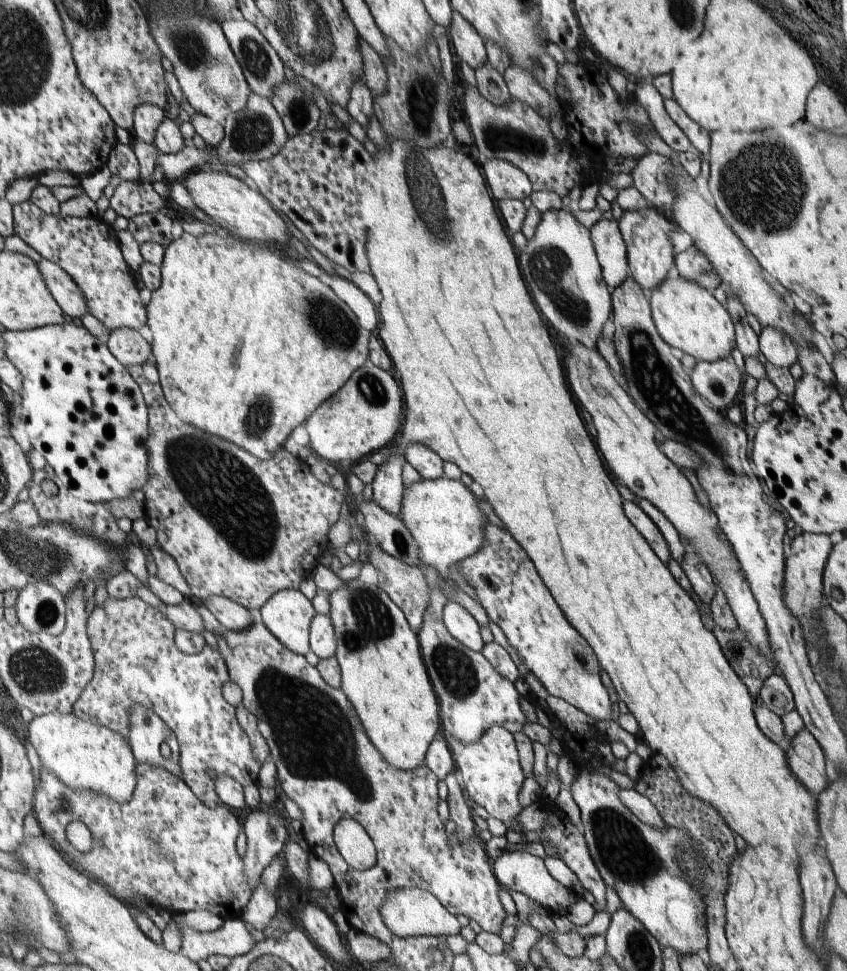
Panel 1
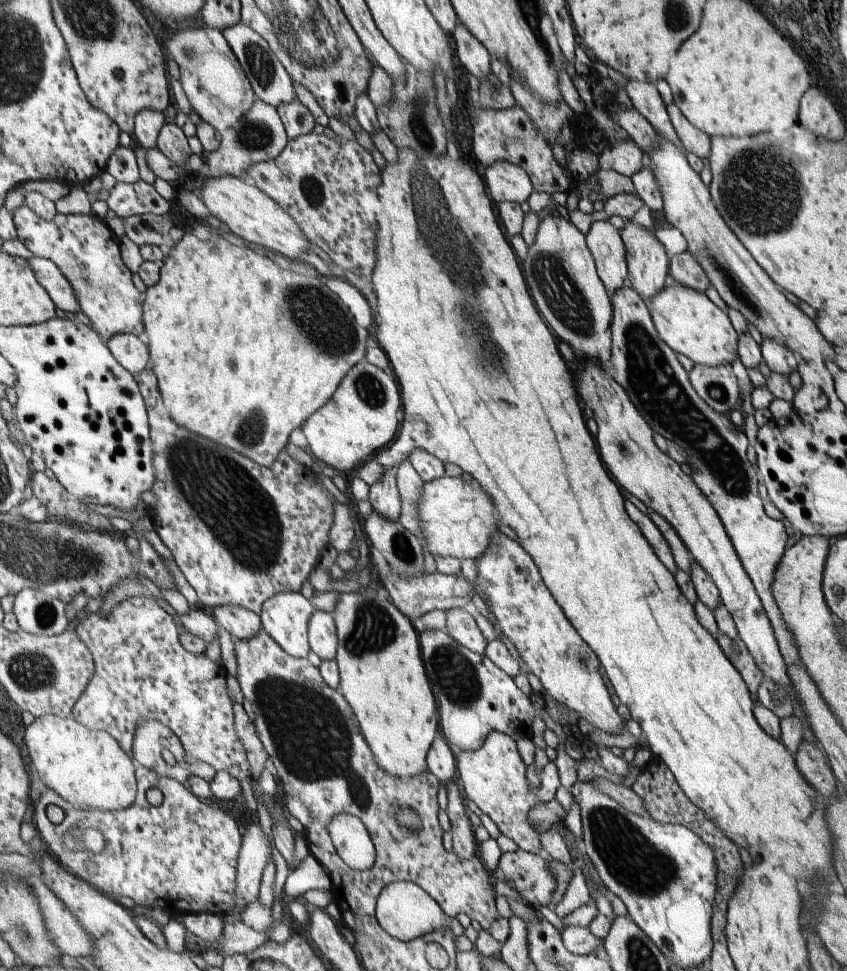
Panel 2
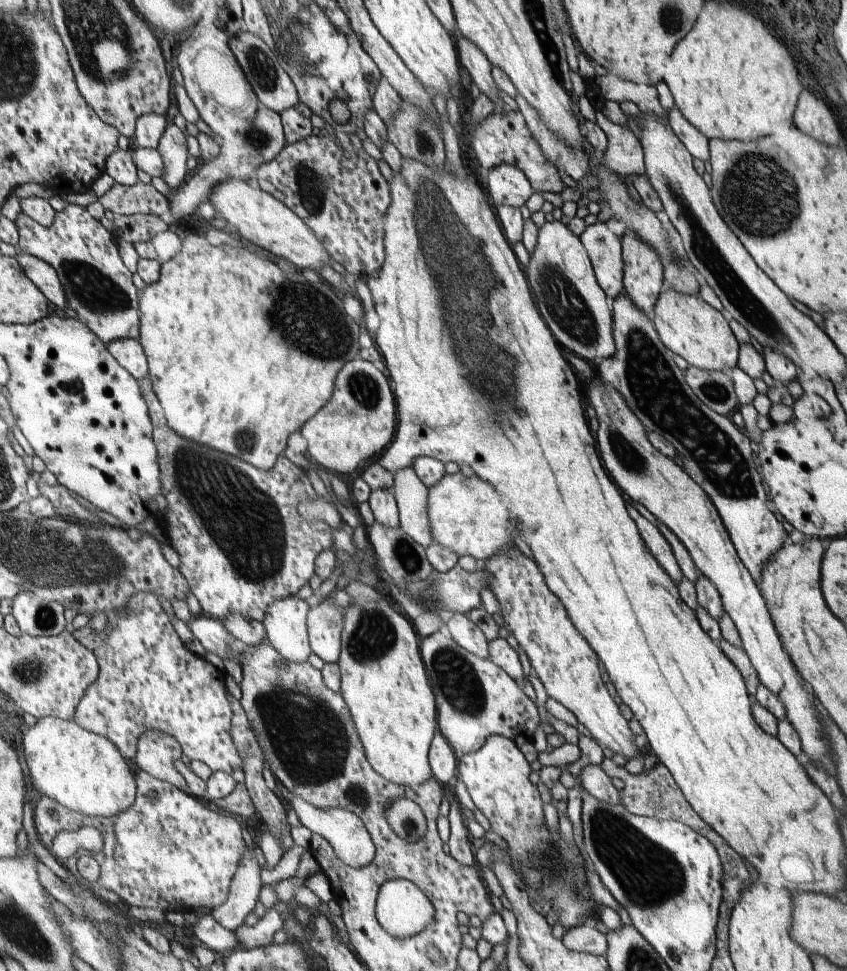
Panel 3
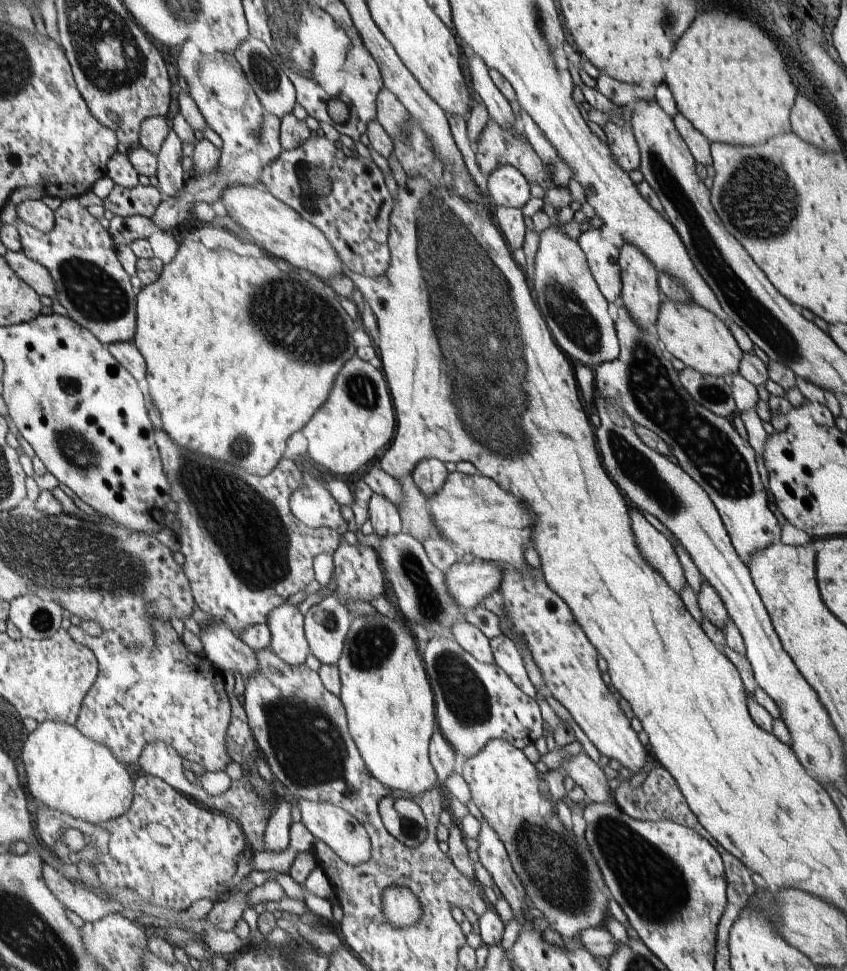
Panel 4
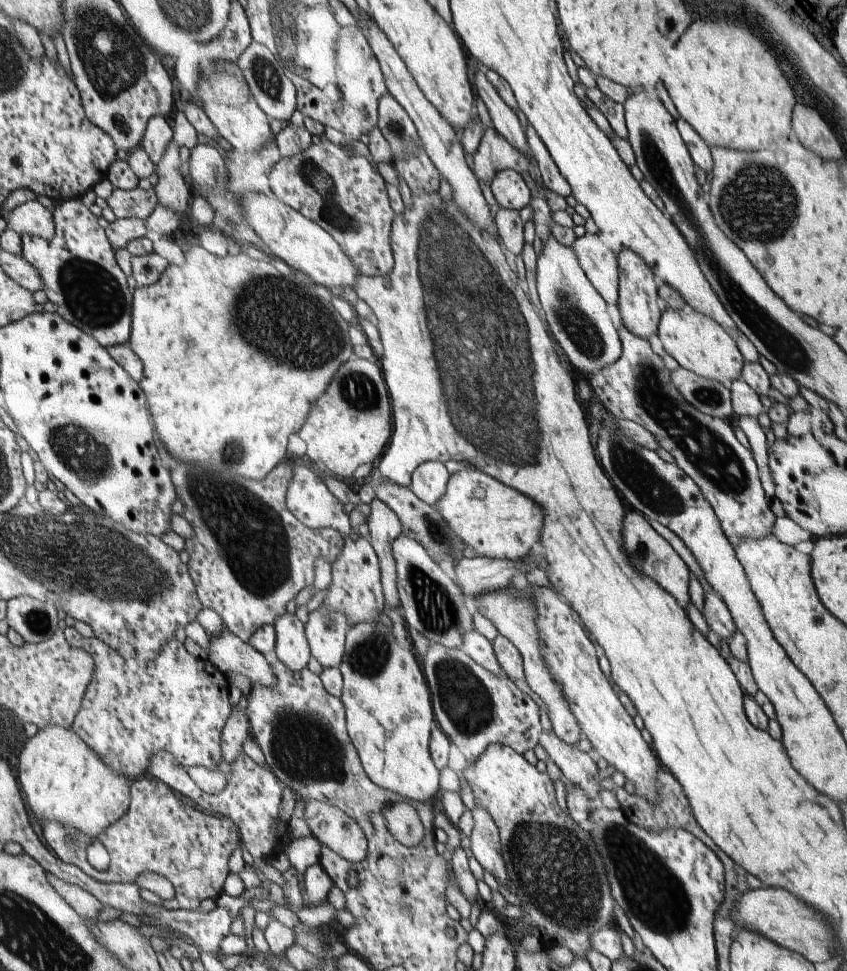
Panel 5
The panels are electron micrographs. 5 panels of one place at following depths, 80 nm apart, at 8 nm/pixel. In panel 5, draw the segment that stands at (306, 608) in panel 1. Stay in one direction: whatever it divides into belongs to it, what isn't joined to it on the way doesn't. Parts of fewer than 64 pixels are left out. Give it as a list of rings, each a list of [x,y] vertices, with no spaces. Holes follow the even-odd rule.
[[[286,610],[273,622],[276,633],[275,653],[294,672],[306,668],[310,660],[310,648],[306,642],[305,623],[296,614]]]

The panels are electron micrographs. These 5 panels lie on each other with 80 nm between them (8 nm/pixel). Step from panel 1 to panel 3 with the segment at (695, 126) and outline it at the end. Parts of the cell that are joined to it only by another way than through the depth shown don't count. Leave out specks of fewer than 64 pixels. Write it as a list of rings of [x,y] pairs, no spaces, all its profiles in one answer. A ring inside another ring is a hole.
[[[672,107],[667,114],[668,124],[678,137],[678,140],[686,147],[686,150],[694,158],[699,158],[702,162],[708,164],[710,158],[709,138],[706,138],[697,128],[694,128],[683,117],[679,108]]]

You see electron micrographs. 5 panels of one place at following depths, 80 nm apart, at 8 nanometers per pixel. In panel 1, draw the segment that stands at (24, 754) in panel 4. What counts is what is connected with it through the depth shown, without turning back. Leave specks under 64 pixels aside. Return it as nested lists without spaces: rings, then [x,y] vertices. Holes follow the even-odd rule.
[[[73,712],[68,714],[50,713],[35,716],[28,724],[28,738],[34,745],[42,767],[54,773],[66,786],[72,790],[89,790],[93,793],[105,794],[118,802],[129,801],[137,786],[136,754],[127,739],[118,731],[105,727],[94,721],[85,721]]]

